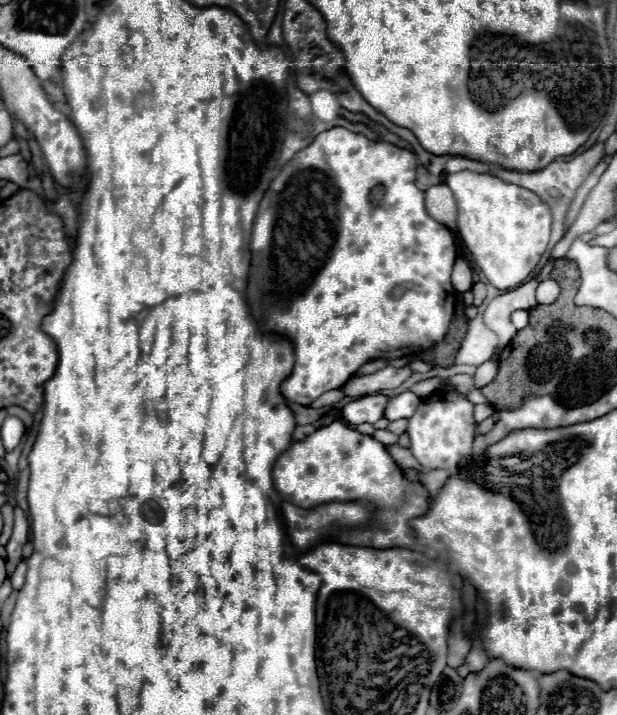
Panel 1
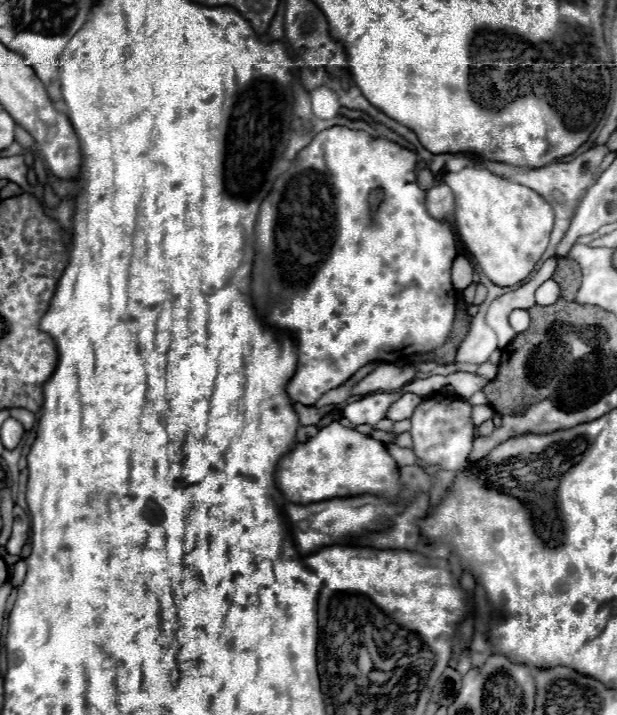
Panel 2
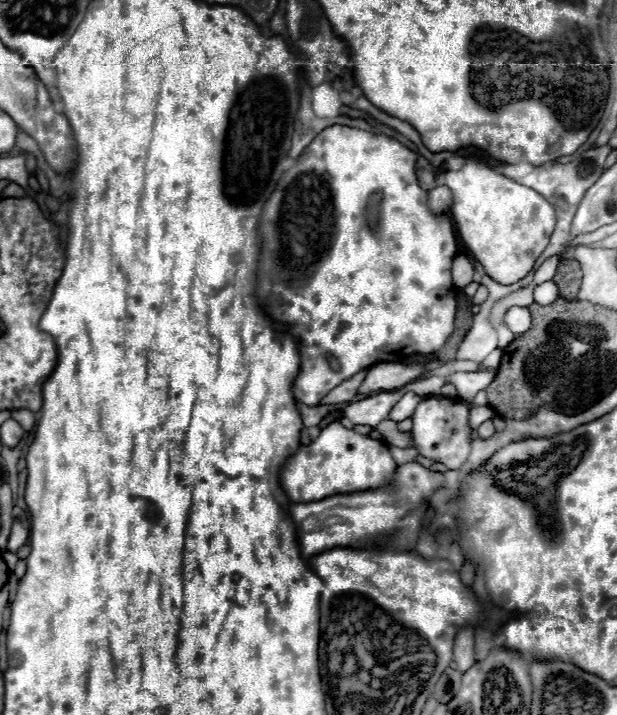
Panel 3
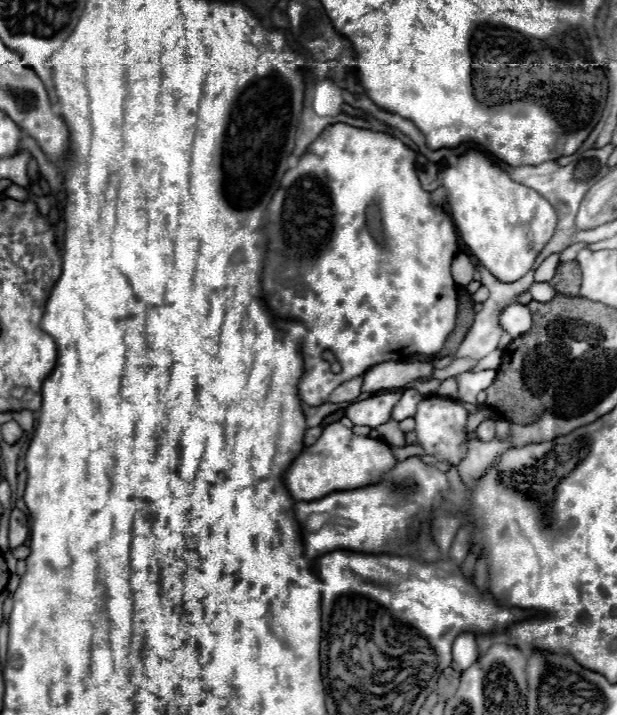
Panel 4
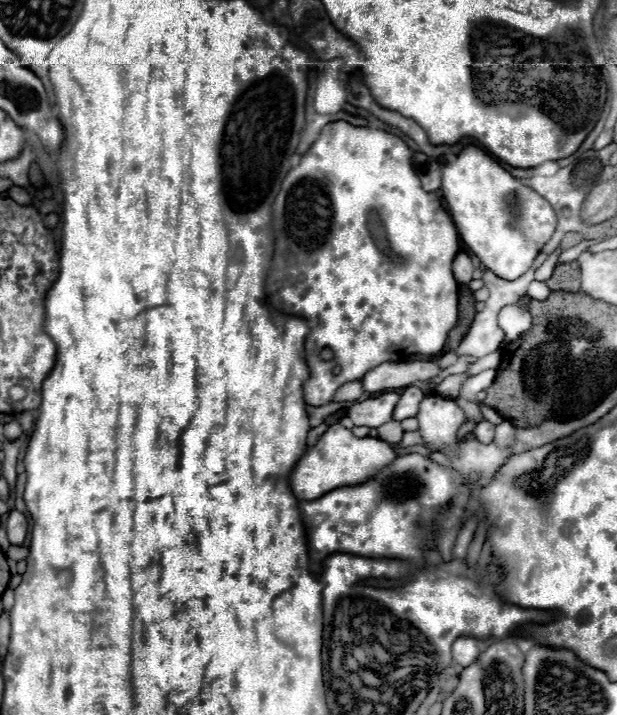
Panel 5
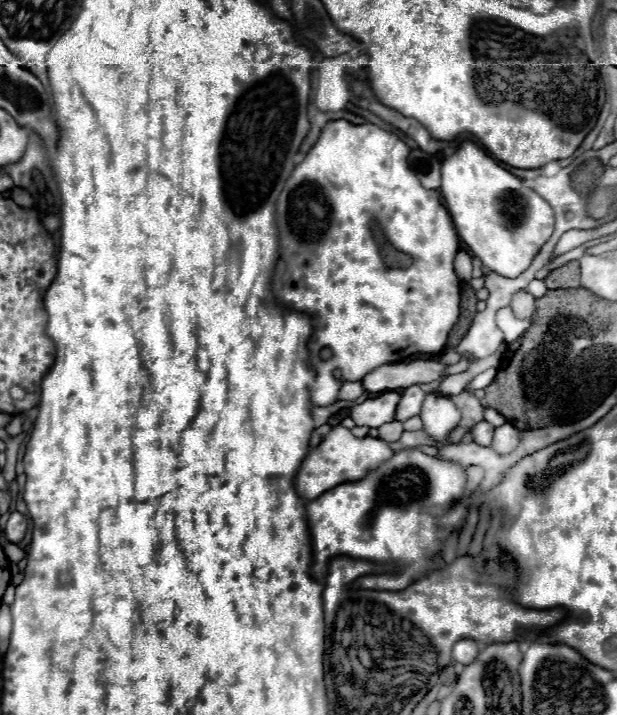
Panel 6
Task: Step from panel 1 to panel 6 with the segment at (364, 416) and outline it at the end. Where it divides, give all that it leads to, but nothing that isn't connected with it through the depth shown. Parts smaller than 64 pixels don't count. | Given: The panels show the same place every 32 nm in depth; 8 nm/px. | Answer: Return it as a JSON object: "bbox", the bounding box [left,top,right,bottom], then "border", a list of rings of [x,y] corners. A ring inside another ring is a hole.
{"bbox":[350,392,400,428],"border":[[[386,392],[378,398],[368,398],[362,404],[352,406],[350,418],[356,422],[356,426],[380,428],[382,424],[394,420],[394,412],[396,412],[398,402],[400,402],[400,394]]]}

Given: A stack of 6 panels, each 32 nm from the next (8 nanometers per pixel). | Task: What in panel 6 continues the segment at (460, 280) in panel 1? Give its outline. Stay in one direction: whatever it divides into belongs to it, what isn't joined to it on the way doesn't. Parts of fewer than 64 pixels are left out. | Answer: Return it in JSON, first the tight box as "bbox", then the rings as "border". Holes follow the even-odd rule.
{"bbox":[454,252,472,282],"border":[[[458,252],[454,258],[454,272],[462,282],[472,280],[472,258],[466,252]]]}

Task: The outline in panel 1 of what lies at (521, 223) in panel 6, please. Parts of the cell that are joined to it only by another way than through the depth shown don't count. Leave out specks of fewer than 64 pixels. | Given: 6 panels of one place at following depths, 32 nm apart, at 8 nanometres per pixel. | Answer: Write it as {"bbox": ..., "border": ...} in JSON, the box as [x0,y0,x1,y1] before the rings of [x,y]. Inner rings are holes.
{"bbox":[444,170,552,288],"border":[[[462,170],[448,174],[444,184],[452,190],[458,210],[456,230],[488,282],[498,288],[522,284],[548,248],[552,216],[548,206],[530,190],[506,184],[490,174]]]}

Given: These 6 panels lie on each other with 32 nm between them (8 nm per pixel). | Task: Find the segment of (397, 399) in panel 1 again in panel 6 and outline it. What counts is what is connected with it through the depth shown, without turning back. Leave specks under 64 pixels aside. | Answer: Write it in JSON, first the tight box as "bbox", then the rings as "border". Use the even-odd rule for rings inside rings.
{"bbox":[394,386,426,422],"border":[[[420,386],[406,388],[406,390],[402,392],[402,398],[400,398],[398,406],[396,406],[394,420],[404,422],[404,420],[408,420],[408,418],[412,418],[412,416],[418,416],[424,398],[426,398],[426,392],[424,392]]]}

